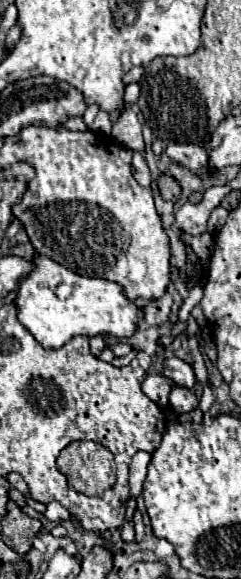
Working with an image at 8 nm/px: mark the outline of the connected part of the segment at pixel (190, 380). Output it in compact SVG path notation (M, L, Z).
M170 357L164 361L164 369L162 369L164 377L166 379L172 379L174 385L180 385L180 387L188 387L192 389L194 383L196 383L196 377L194 377L194 371L192 371L192 365L184 363L182 359L178 357Z

